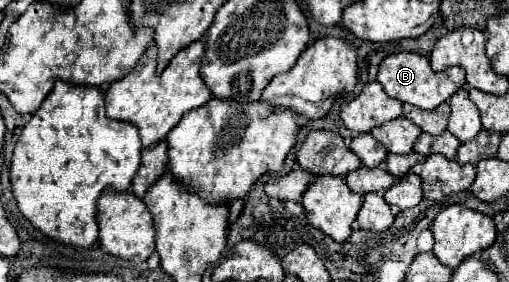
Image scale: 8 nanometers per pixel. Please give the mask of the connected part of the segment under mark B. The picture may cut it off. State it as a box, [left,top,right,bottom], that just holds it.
[376,51,466,109]

